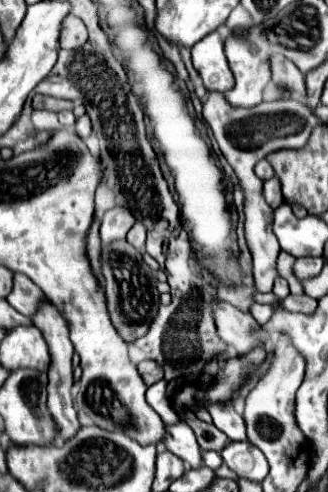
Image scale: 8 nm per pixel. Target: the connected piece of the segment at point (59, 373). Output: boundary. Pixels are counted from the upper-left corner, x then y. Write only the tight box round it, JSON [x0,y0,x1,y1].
[32,303,80,443]

